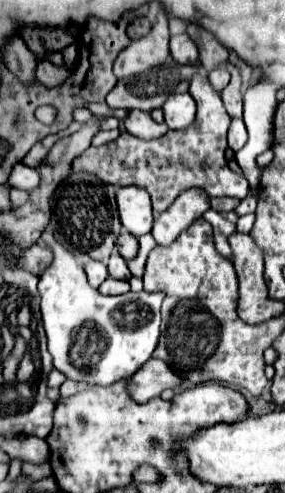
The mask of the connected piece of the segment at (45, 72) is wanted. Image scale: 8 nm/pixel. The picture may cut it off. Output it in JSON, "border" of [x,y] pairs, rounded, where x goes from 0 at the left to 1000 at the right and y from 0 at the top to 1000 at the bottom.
{"border":[[[137,124],[137,136],[123,144],[130,152],[130,164],[144,164],[158,176],[207,176],[228,168],[228,160],[242,156],[242,144],[235,136],[200,136],[172,124]]]}

